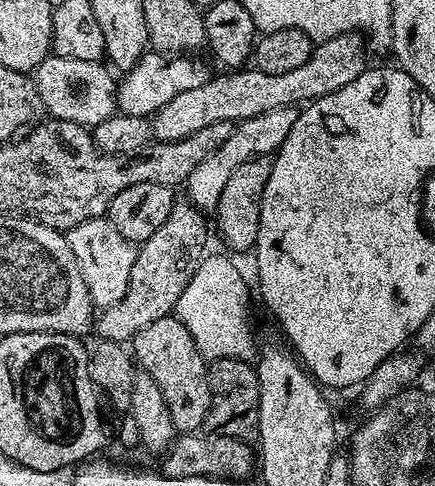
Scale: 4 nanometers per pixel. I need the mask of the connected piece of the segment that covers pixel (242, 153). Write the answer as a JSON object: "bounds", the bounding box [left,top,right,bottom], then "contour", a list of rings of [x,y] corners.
{"bounds":[186,107,298,210],"contour":[[[295,107],[279,108],[278,110],[266,110],[266,114],[258,114],[254,118],[246,118],[239,121],[233,127],[230,138],[210,154],[210,158],[205,158],[203,162],[198,162],[194,170],[188,175],[186,189],[188,188],[187,199],[201,210],[215,209],[218,198],[222,198],[222,189],[226,187],[226,182],[242,162],[246,162],[250,156],[272,156],[286,142],[286,134],[290,134],[290,126],[294,126],[298,115]]]}

